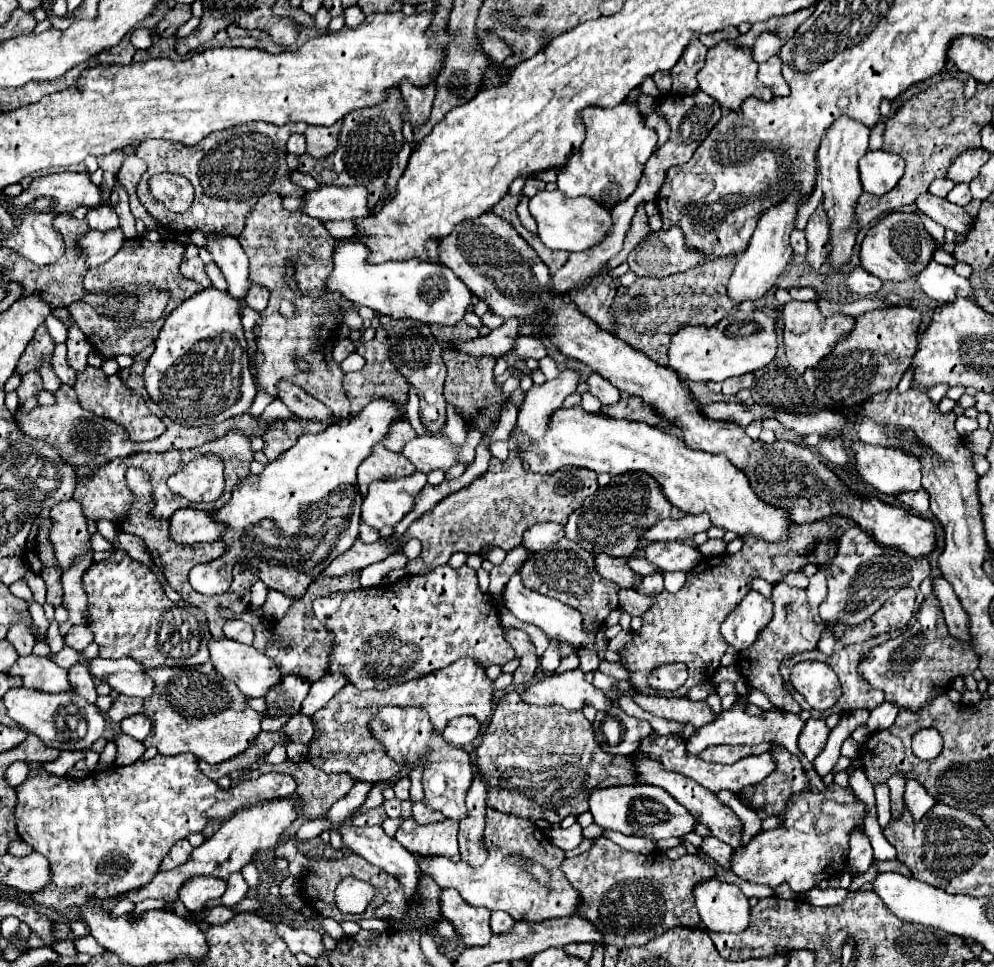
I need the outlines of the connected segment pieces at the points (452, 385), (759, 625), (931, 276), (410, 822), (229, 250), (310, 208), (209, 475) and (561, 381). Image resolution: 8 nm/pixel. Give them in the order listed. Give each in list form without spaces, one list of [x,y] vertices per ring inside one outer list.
[[[444,348],[442,358],[448,368],[448,376],[444,382],[446,402],[452,404],[462,414],[462,418],[470,428],[478,428],[482,434],[486,434],[494,424],[498,424],[500,410],[506,402],[502,386],[494,382],[496,360],[480,358],[480,362],[476,362],[476,358],[464,358],[464,354],[456,354],[456,350],[448,350],[448,348]]]
[[[754,590],[752,594],[746,594],[740,606],[736,606],[734,614],[722,622],[720,634],[732,648],[746,650],[756,642],[758,634],[764,630],[764,626],[768,626],[770,618],[772,602]]]
[[[934,260],[926,266],[926,270],[920,276],[916,276],[916,282],[930,298],[934,298],[940,304],[954,302],[958,296],[974,300],[974,290],[970,282],[958,276],[952,268],[940,266]]]
[[[408,818],[402,820],[394,838],[414,856],[420,854],[420,858],[444,856],[454,862],[460,860],[458,824],[452,820],[444,820],[432,826],[416,826],[414,818]]]
[[[190,232],[190,242],[198,248],[206,248],[212,254],[214,262],[224,272],[228,292],[234,298],[244,300],[248,290],[248,256],[240,242],[230,234],[204,236],[204,232]]]
[[[320,186],[314,192],[306,194],[308,202],[302,208],[304,214],[318,220],[354,220],[370,216],[368,208],[368,192],[364,186],[352,188],[334,188]]]
[[[200,455],[172,474],[168,488],[191,502],[211,502],[224,492],[224,465],[218,456]]]
[[[568,368],[560,372],[556,380],[550,380],[542,386],[532,386],[532,390],[526,392],[526,400],[522,402],[522,408],[518,412],[516,428],[526,432],[532,440],[540,440],[544,436],[552,410],[558,410],[564,398],[576,392],[578,382],[580,374]]]

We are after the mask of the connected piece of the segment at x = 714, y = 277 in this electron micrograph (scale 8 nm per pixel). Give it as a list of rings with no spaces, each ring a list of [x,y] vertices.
[[[718,258],[716,262],[706,260],[700,268],[694,270],[686,270],[682,274],[672,274],[666,278],[636,278],[636,282],[632,286],[618,286],[614,304],[612,304],[612,314],[616,316],[616,336],[620,340],[624,340],[626,344],[630,344],[634,350],[644,352],[648,358],[656,358],[656,362],[660,366],[668,366],[668,346],[672,336],[684,328],[684,326],[716,326],[730,310],[736,310],[738,306],[732,306],[732,302],[728,302],[726,296],[726,284],[728,278],[734,270],[736,258],[728,258],[728,262],[724,262],[724,258]]]

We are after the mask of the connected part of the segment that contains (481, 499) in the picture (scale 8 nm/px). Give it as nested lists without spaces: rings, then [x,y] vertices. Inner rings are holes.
[[[510,450],[508,462],[492,458],[484,476],[474,480],[468,488],[446,496],[440,504],[410,524],[402,540],[418,538],[423,549],[416,559],[407,562],[405,571],[412,575],[427,574],[448,562],[450,554],[458,550],[476,554],[500,546],[508,552],[514,546],[520,546],[524,532],[534,524],[566,524],[568,516],[582,506],[584,498],[598,490],[596,478],[598,476],[590,470],[576,470],[576,466],[568,466],[568,470],[558,470],[556,474],[526,472],[516,450]]]

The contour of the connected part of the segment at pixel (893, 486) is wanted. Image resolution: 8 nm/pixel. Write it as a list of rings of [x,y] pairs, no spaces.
[[[854,442],[852,452],[854,452],[854,460],[856,460],[854,464],[856,464],[858,476],[866,484],[874,486],[880,494],[898,496],[904,492],[920,490],[920,460],[916,456],[906,454],[902,450],[872,446],[872,444],[864,444],[864,442]]]

